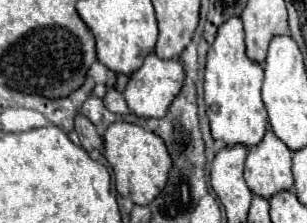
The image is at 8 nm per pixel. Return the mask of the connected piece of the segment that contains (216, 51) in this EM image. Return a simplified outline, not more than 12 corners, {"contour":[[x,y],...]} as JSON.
{"contour":[[241,18],[207,52],[205,104],[215,140],[261,142],[263,66],[245,54]]}

